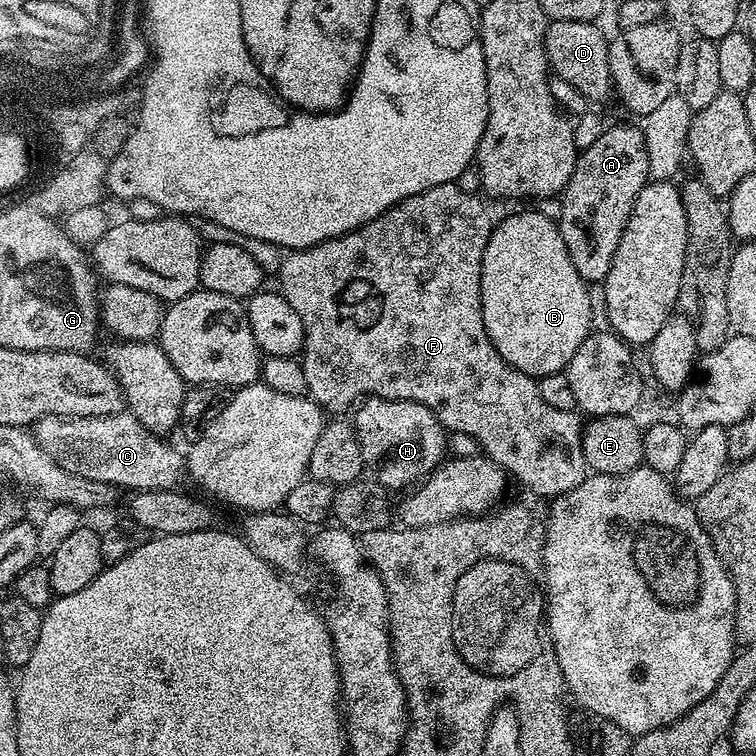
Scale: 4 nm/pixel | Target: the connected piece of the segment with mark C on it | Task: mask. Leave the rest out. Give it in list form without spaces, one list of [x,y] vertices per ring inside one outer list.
[[[127,410],[115,412],[112,416],[44,416],[36,421],[34,425],[34,437],[42,450],[46,450],[46,454],[50,454],[50,458],[54,458],[54,462],[58,466],[62,466],[62,470],[66,470],[70,474],[76,474],[78,478],[88,478],[90,482],[106,482],[120,490],[123,490],[123,488],[128,488],[127,490],[143,490],[146,488],[170,488],[176,490],[181,487],[180,479],[183,481],[186,476],[185,453],[183,451],[175,452],[164,441],[167,439],[161,438],[157,433],[151,432],[146,426],[142,426],[142,422],[138,422],[138,418],[134,418],[131,412]]]

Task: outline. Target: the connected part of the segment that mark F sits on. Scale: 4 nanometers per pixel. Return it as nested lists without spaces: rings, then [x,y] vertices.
[[[459,183],[439,184],[425,192],[414,194],[405,200],[399,200],[390,210],[386,210],[378,218],[366,222],[362,227],[347,232],[345,236],[335,236],[313,248],[297,248],[289,251],[281,259],[278,279],[280,295],[294,306],[298,318],[302,318],[304,327],[304,351],[302,363],[304,365],[307,395],[311,400],[320,405],[328,414],[344,414],[348,407],[351,409],[357,402],[369,396],[381,396],[387,400],[409,400],[426,406],[436,415],[445,429],[470,434],[479,442],[483,455],[490,457],[499,468],[509,473],[513,481],[516,480],[528,492],[536,496],[555,498],[574,490],[589,475],[590,469],[584,451],[582,438],[584,429],[582,420],[576,412],[554,410],[547,402],[542,402],[542,394],[538,394],[536,380],[519,372],[510,366],[494,350],[490,338],[484,329],[482,318],[482,254],[486,254],[486,242],[490,238],[494,227],[494,220],[488,217],[488,208],[472,192],[459,188]]]

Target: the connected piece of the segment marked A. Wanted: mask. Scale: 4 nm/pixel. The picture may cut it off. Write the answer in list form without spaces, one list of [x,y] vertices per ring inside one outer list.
[[[632,124],[605,127],[602,138],[577,155],[574,174],[570,174],[570,182],[558,200],[558,223],[562,242],[570,250],[570,262],[574,262],[578,274],[589,285],[599,285],[610,274],[614,250],[618,250],[634,202],[649,180],[643,127],[635,128]]]

